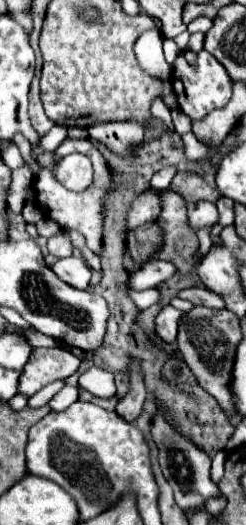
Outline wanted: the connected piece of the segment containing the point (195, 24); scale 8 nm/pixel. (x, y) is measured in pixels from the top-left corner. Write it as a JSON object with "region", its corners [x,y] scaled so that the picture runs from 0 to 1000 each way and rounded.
{"region":[[[793,32],[793,36],[760,48],[760,59],[768,59],[768,63],[801,63],[801,59],[841,63],[858,48],[866,48],[858,36],[841,36],[841,32]]]}

